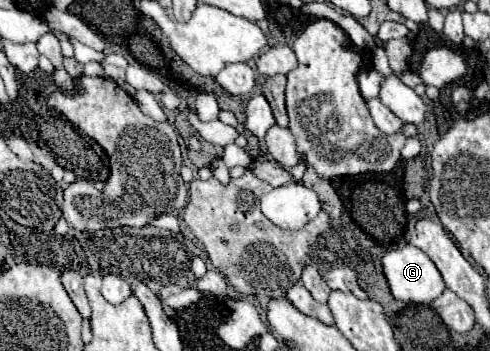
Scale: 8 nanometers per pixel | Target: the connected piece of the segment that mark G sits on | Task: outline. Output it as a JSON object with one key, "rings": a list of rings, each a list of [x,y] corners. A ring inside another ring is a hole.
{"rings":[[[413,245],[391,249],[383,255],[381,261],[383,261],[383,271],[385,271],[385,277],[387,277],[389,287],[393,291],[393,297],[399,301],[427,305],[433,299],[437,299],[445,289],[445,281],[439,273],[439,269],[435,267],[435,263],[421,249],[417,249]]]}

